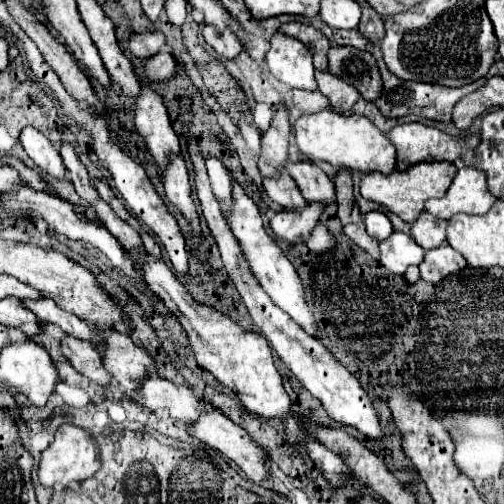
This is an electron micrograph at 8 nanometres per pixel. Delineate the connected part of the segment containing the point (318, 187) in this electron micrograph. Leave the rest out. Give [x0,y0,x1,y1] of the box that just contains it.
[286,161,336,205]

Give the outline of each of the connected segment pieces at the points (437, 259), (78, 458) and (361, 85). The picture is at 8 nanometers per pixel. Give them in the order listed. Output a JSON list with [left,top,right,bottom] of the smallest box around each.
[[420,243,466,283],[38,423,100,487],[328,47,382,101]]

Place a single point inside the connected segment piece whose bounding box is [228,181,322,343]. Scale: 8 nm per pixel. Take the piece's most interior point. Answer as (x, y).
(278, 278)

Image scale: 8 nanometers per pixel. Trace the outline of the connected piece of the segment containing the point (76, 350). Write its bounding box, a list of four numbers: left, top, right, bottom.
[60,335,110,385]

